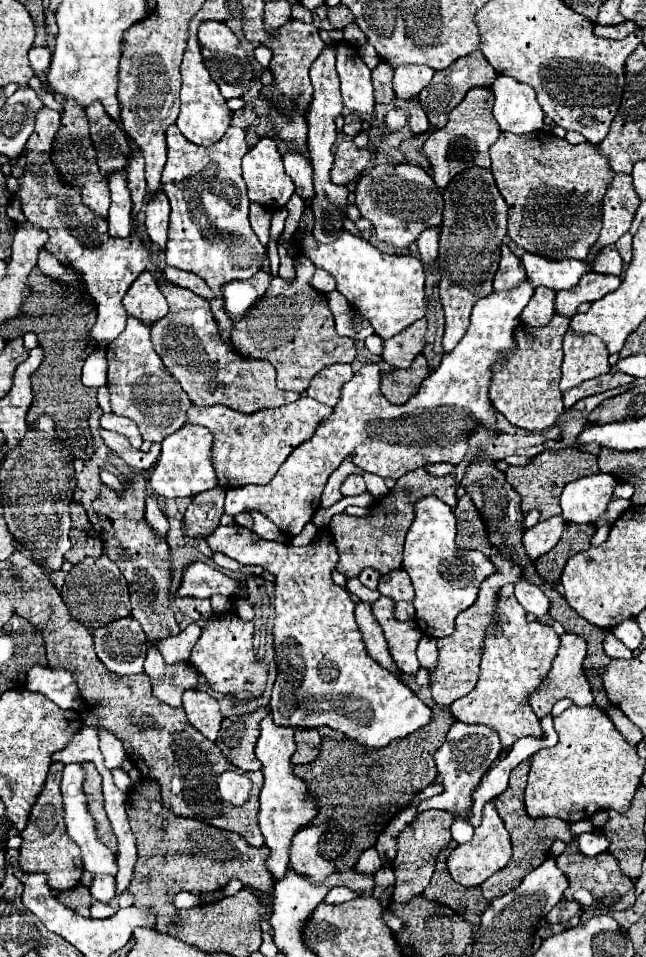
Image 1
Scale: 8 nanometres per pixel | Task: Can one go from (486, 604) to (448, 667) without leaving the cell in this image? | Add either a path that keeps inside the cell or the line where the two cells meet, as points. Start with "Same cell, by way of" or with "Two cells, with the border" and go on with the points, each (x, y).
Same cell, by way of (477, 618), (477, 633), (459, 641), (453, 662)

